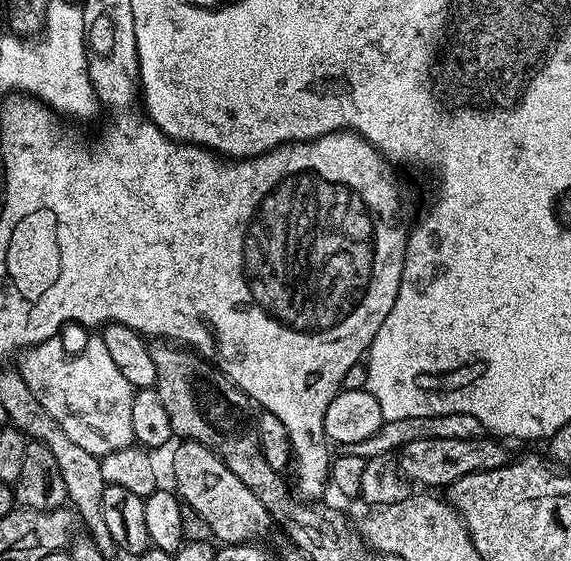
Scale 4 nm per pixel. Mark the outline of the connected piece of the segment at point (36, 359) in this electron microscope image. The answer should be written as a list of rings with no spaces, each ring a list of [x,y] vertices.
[[[101,337],[91,339],[76,355],[63,352],[62,338],[36,343],[18,356],[17,370],[33,397],[65,429],[65,433],[81,449],[97,456],[108,455],[135,443],[133,437],[133,397],[135,391],[117,370],[113,357],[105,350]]]

